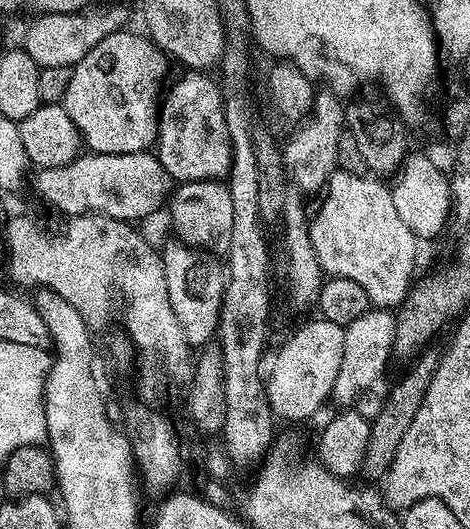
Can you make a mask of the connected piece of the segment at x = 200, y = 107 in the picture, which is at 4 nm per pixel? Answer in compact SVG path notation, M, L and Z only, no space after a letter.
M187 70L171 88L157 116L157 155L175 182L222 181L231 169L232 145L223 113L219 85L203 70Z

